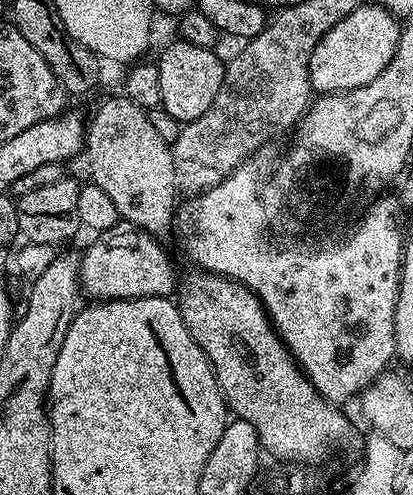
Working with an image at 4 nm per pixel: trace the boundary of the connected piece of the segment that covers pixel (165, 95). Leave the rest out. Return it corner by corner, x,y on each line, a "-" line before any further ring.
179,39
173,41
173,45
166,46
155,62
158,67
158,80
162,86
159,108
170,111
174,119
187,123
204,115
210,103
214,101
223,81
225,62
220,61
216,49
194,47
194,43

